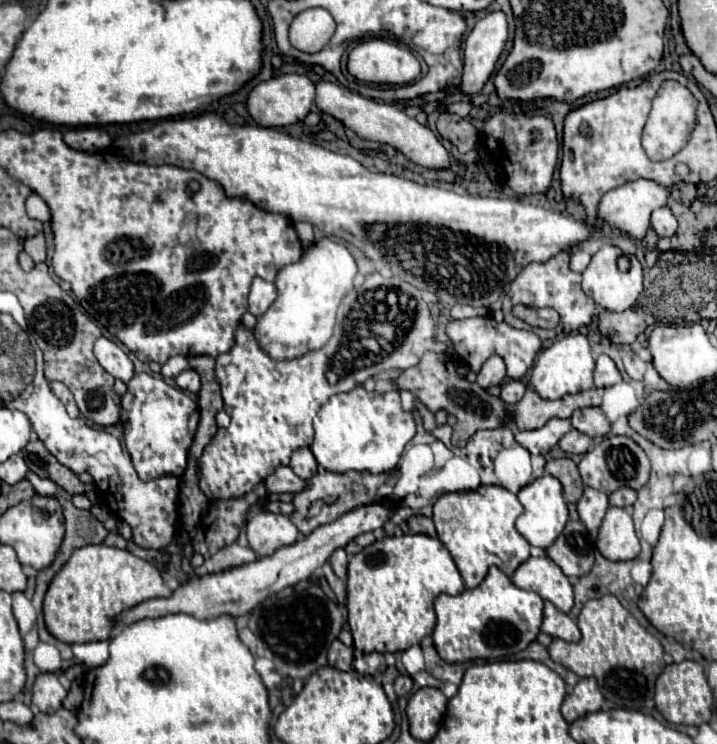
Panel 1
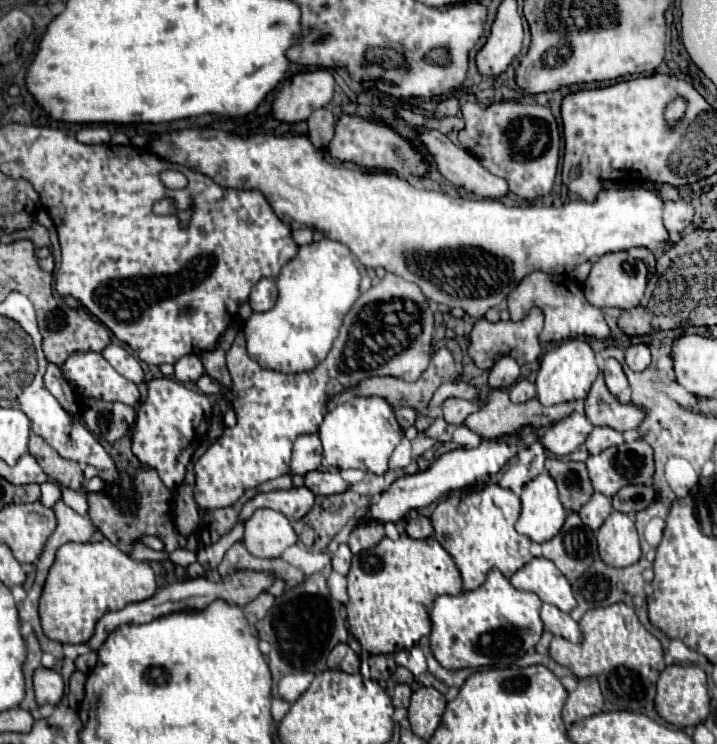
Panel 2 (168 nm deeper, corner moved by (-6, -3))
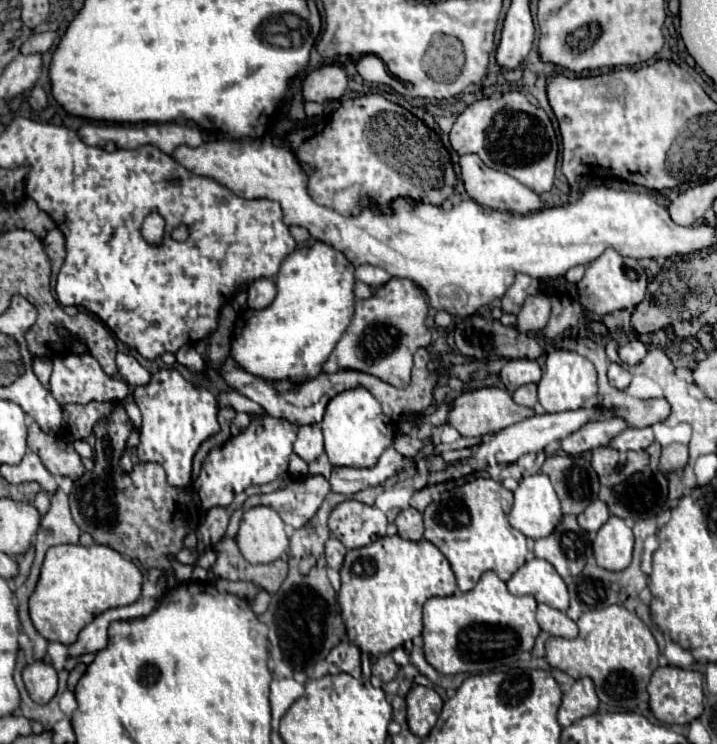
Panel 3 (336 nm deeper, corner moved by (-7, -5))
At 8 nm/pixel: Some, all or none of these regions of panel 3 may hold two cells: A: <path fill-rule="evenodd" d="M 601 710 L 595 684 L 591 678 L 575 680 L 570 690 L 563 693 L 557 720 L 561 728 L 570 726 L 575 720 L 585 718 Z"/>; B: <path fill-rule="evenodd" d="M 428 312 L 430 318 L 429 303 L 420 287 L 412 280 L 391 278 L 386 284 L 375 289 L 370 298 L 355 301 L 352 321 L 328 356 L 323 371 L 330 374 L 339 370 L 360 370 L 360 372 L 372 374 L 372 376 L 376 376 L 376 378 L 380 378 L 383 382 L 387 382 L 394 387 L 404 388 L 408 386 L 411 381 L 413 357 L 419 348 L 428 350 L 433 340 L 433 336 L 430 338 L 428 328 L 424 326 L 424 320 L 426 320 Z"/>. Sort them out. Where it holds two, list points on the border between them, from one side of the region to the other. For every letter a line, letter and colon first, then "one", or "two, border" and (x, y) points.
A: one
B: one

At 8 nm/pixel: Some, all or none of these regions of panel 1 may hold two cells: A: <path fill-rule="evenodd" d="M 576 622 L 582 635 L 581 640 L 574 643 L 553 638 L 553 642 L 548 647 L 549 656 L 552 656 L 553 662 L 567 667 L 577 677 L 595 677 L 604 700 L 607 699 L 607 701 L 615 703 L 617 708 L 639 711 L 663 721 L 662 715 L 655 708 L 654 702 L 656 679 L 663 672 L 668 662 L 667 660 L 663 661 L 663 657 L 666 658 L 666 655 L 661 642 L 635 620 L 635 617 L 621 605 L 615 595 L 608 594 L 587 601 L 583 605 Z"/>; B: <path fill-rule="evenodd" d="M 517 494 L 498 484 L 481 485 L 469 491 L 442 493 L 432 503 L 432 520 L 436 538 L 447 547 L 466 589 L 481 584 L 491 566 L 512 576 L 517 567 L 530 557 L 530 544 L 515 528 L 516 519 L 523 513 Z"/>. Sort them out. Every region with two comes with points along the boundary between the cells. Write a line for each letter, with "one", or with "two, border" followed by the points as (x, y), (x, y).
A: one
B: one

